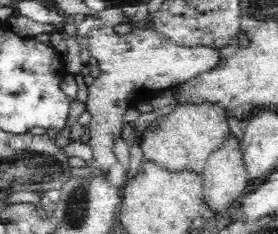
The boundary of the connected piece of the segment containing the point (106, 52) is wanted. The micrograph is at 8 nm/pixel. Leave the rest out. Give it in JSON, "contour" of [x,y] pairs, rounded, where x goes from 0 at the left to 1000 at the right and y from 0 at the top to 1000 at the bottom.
{"contour":[[[399,103],[324,124],[317,158],[324,239],[353,256],[360,321],[317,359],[317,423],[309,470],[327,491],[309,547],[309,607],[331,637],[331,718],[360,718],[388,744],[421,692],[406,650],[414,590],[428,590],[442,521],[442,487],[475,457],[486,402],[529,385],[594,385],[698,338],[730,308],[766,299],[788,274],[788,209],[737,197],[680,201],[629,192],[601,171],[576,137],[540,120],[489,120],[471,137],[428,150],[406,132]]]}

